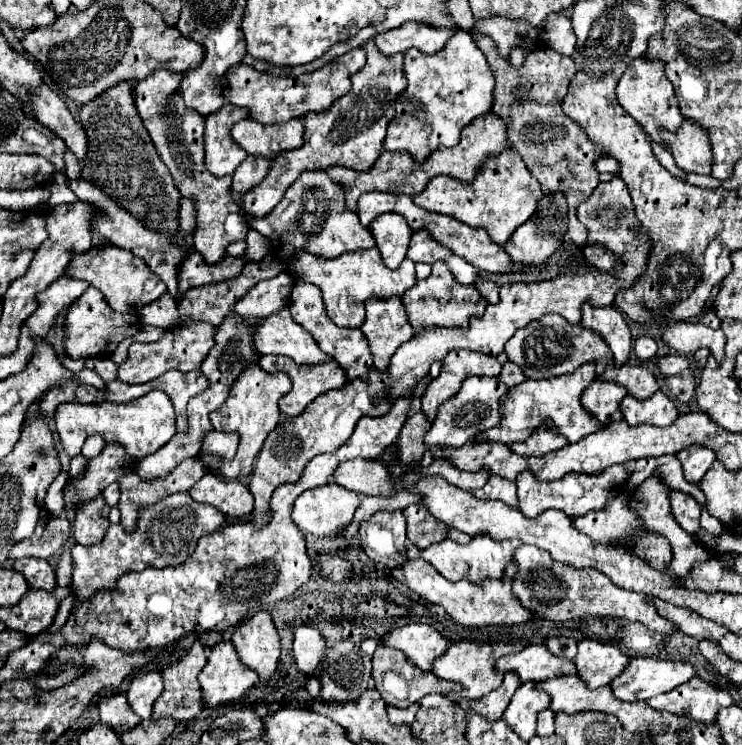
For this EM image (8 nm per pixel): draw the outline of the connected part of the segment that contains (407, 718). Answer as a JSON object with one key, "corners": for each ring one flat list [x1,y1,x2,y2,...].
{"corners":[[388,705,388,719,390,719,392,723,406,723,406,725,410,725,410,723,414,721,416,709,418,709,418,705,410,705,410,707,406,707,406,709,398,709,398,707]]}

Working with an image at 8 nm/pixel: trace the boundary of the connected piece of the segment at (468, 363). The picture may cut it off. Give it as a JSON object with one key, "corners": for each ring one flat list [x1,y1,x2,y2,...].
{"corners":[[456,349,442,359,442,371,432,383,426,387,422,397,422,411,428,421,434,421,438,407,458,393,464,377,480,375,480,377,498,377,502,365,496,357,484,357,480,353,468,353,464,349]]}

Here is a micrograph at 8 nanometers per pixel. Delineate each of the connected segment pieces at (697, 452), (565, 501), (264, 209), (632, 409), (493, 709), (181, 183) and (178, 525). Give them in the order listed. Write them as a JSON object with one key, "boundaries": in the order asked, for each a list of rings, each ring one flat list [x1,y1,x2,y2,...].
{"boundaries":[[[692,445,682,449,676,455,684,467,684,477,690,483,700,483,702,477,706,475,706,469,710,469,712,461,716,459,712,449,706,449,704,445]],[[612,465,598,475,568,473,558,481,536,481,532,473,520,473,520,477,516,477,518,501,520,501,518,509,530,519,538,517,546,509,560,509,568,517,580,517,588,511,598,511,606,505,606,501,616,497,616,493,624,491,624,473,628,473,624,465]],[[368,41,364,45,364,51,368,55,366,65,352,75,352,89,340,101,336,101,330,109,324,113,308,113,304,117,306,125,306,141,302,147,280,153,280,157,274,161,268,177,250,189,244,195,244,211,254,217,264,217,264,213,270,213,276,203,280,203,284,191,288,189,290,181,296,181,302,171,308,169,328,169,328,167,350,167,356,171,368,171,380,153,384,151,384,139,388,123,394,119,396,99,404,93,408,87,406,75,404,75,404,55,382,55,374,41]],[[662,391,654,393,650,399,644,399,644,401,638,401,628,395,628,397,624,397,620,409,622,409,624,421,628,425,638,425,638,423,672,425,676,421,676,417,680,415,678,407]],[[508,671,498,689,490,691,488,695,484,695,480,699,460,699,458,703,464,711,466,709,476,709,476,713,486,717,488,721,498,721,518,687,520,687,520,677,514,671]],[[156,69,146,79,142,79,136,85,136,107,138,113,154,141,154,147,164,161,164,165,170,169,176,187,184,197,188,197,194,203,196,209,196,233,194,233,194,249,208,261,220,261,220,257,226,255,226,247,234,241,244,241,248,233,248,221,234,205,230,197,230,183,232,177,214,177,208,173,204,165,204,117,188,109,178,93,182,73,174,73,168,69]],[[174,493,154,505,138,509,136,529,128,533,120,523,110,525,104,541,96,547,72,547,72,577,70,591,76,601,90,601,98,591,114,591,116,581,130,571,144,567,170,567,186,561,194,553,200,537,216,533,226,525,226,515,214,515,210,505,200,505,188,493]]]}

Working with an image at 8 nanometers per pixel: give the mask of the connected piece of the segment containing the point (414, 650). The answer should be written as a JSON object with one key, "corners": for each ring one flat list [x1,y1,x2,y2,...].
{"corners":[[404,625,394,629,386,639,386,645,392,645,404,651,416,667,424,671,432,671,432,663,442,657,450,645,450,641,440,635,432,625]]}

